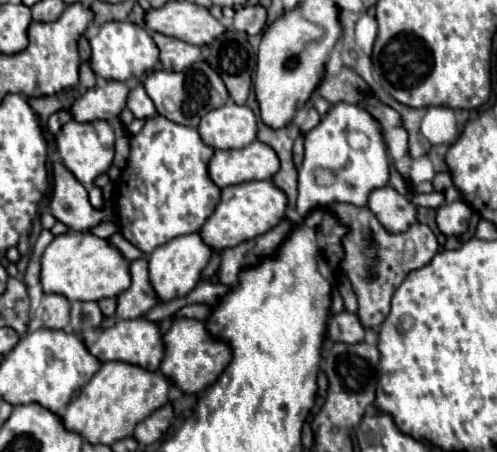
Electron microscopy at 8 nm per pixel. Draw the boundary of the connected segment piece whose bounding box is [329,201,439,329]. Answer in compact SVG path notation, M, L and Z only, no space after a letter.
M333 201L329 209L335 211L337 221L345 223L349 229L341 241L343 243L341 271L351 281L353 293L357 295L357 303L359 303L357 317L361 319L361 325L365 329L377 329L389 313L391 297L395 289L401 285L401 279L405 279L409 271L429 263L429 259L433 259L433 255L437 253L439 247L437 237L423 223L413 223L403 233L387 233L387 229L379 223L379 219L369 207L353 207L349 203Z

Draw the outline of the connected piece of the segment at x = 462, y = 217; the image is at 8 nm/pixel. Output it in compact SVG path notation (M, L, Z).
M457 199L453 203L441 205L437 209L437 227L447 237L461 235L467 231L471 213L473 213L473 209L469 207L469 203L465 199Z

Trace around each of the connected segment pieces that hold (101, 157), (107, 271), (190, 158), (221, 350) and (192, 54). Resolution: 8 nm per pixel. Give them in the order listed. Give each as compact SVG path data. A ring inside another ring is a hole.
M71 119L57 133L57 149L59 149L61 157L63 157L65 167L85 187L91 187L93 181L111 167L111 161L113 161L113 145L115 145L115 133L113 133L113 127L109 123L105 123L105 121L79 123L79 121Z
M67 231L57 235L45 249L41 259L41 285L45 293L65 295L69 301L99 301L117 297L131 285L129 261L109 239L97 237L91 231Z
M155 115L131 137L131 155L117 183L119 231L143 253L177 235L195 233L215 211L221 189L211 181L207 165L213 147L205 145L195 127L185 127Z
M181 317L165 335L165 357L161 361L159 371L167 375L185 393L199 393L217 381L229 361L231 347L225 341L211 337L203 321Z
M151 31L151 37L161 51L159 59L165 67L165 71L183 71L185 67L189 67L201 59L201 49L197 45L189 45L175 37L161 35L157 31Z

